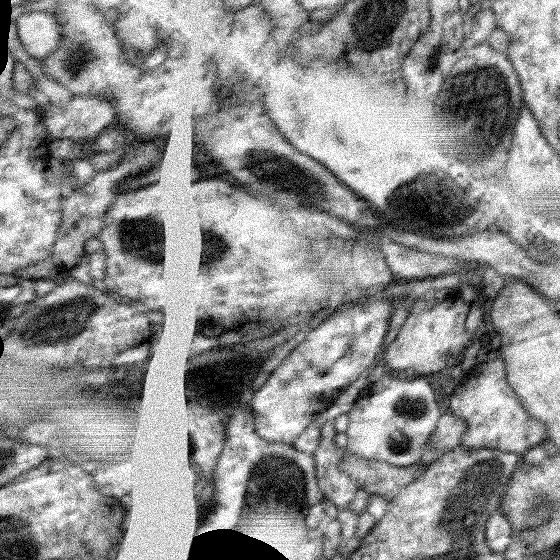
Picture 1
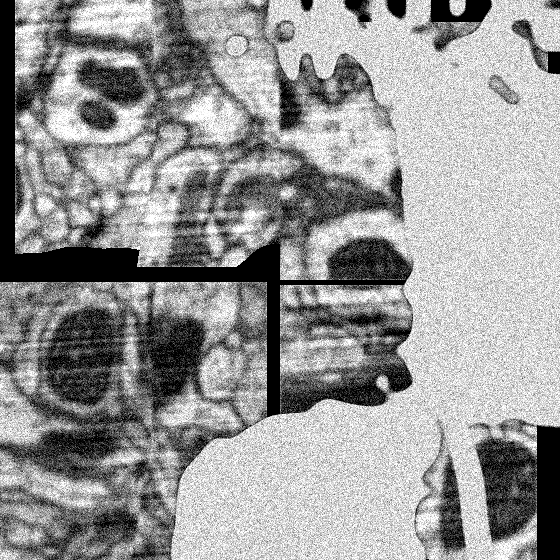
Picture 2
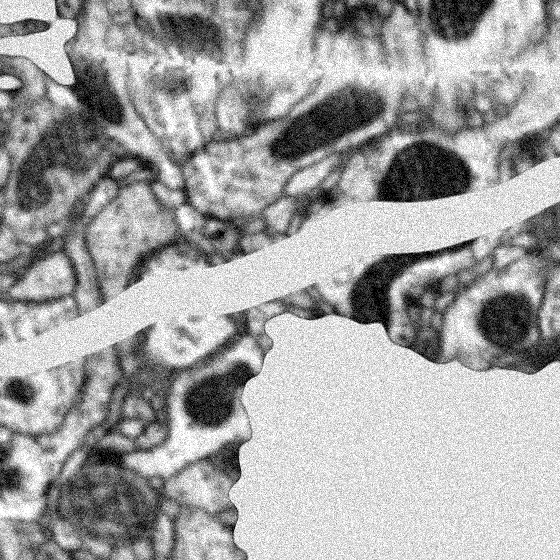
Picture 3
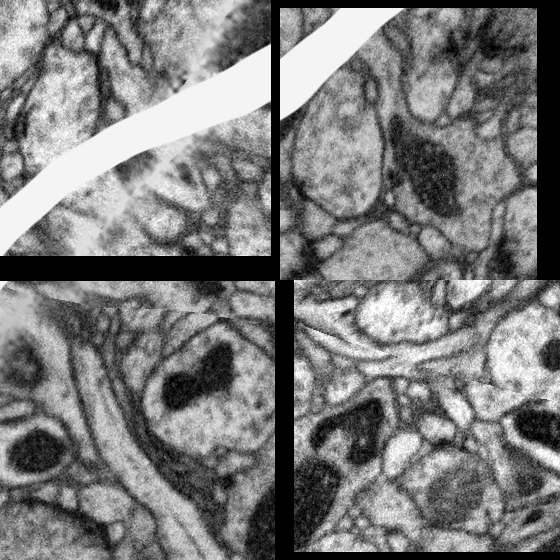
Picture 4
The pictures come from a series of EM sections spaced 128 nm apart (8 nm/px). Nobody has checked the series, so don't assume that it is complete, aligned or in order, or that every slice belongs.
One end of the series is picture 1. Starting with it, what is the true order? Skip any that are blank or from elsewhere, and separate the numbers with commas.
1, 2, 3, 4

